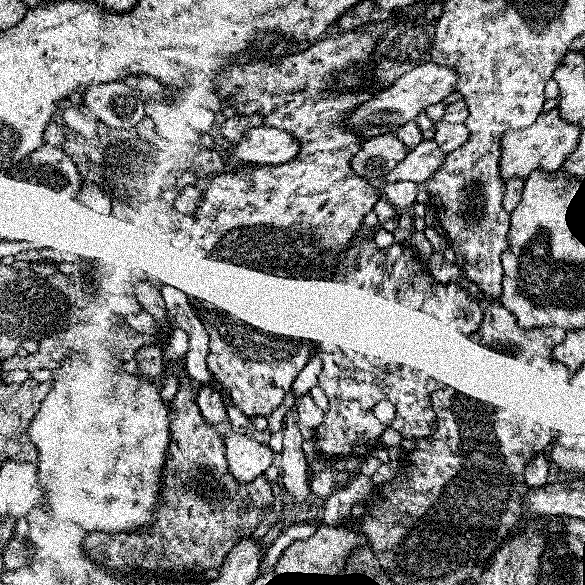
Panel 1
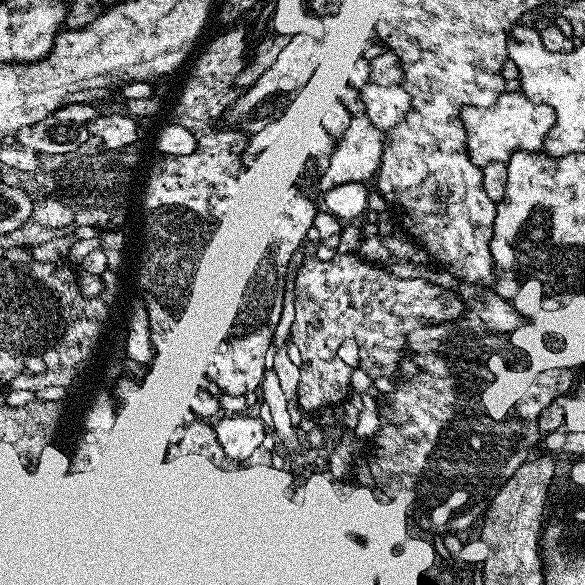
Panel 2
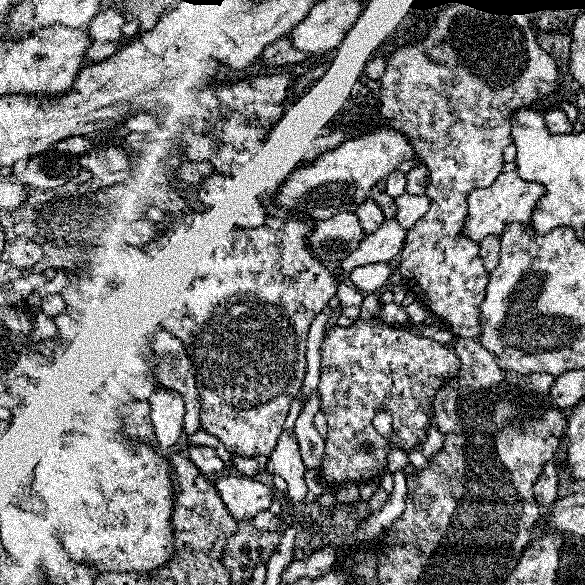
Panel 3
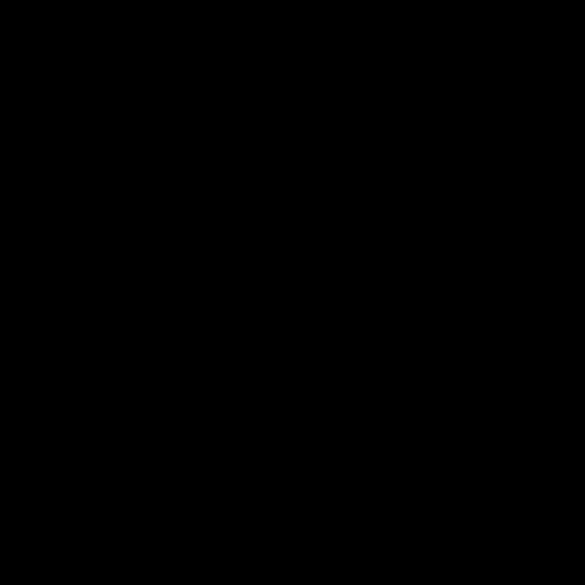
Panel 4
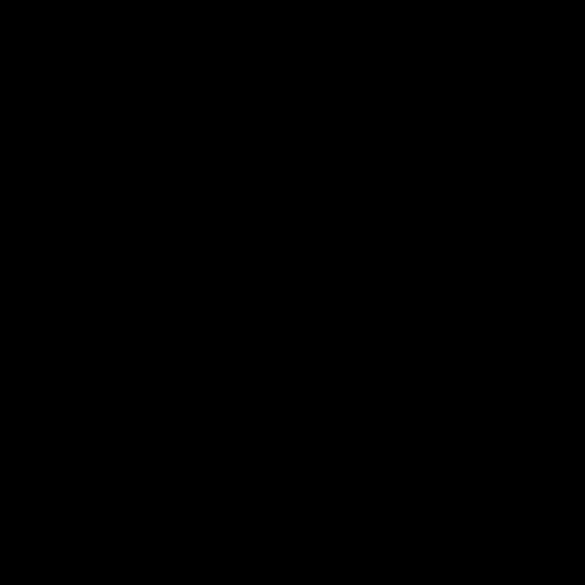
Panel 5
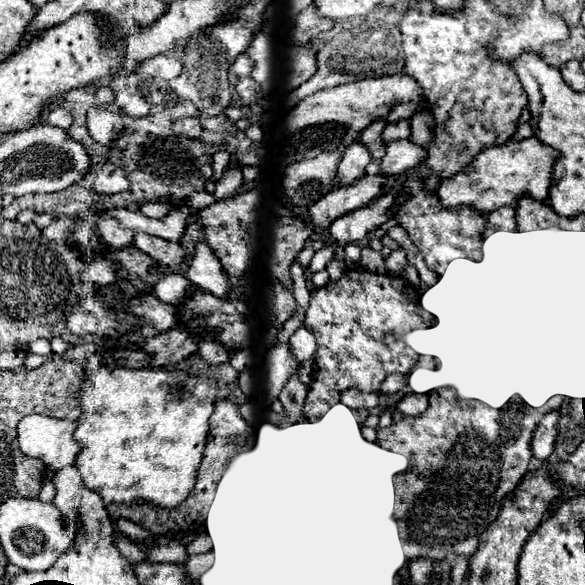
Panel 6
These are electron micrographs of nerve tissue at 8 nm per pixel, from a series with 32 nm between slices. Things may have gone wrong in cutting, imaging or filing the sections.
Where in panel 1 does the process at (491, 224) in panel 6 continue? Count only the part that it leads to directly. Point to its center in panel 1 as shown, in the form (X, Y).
(515, 187)

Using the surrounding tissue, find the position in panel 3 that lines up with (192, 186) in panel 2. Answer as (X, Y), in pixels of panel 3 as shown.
(264, 269)

